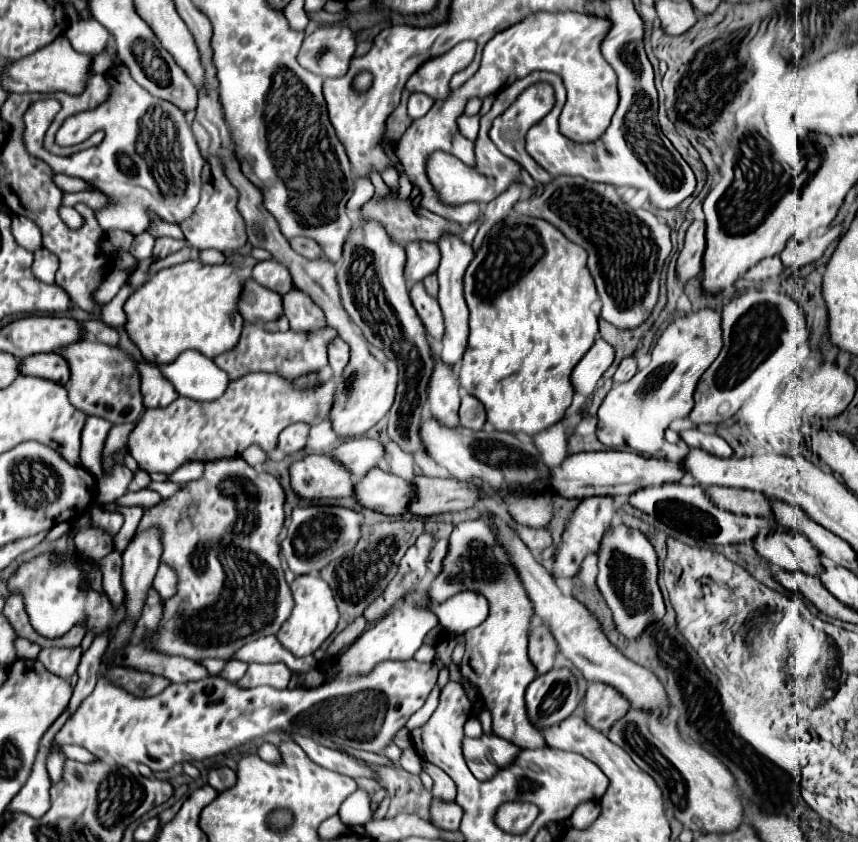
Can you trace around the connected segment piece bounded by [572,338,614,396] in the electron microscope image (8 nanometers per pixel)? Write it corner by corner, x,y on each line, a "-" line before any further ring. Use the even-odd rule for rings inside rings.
598,338
572,372
574,390
580,392
582,396
590,396
598,380
612,366
612,362
614,362
614,348
606,340

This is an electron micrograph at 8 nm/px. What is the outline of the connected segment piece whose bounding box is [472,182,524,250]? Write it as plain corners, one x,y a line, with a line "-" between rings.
512,182
512,186
510,186
508,190
504,190
504,194
500,194
498,198
494,198
492,202
488,202
488,204
484,206
484,222
482,222
482,226
480,226
478,234
476,234
474,244
472,244
474,250
478,250
482,238
488,234
488,230
490,230
496,222
500,222
500,220
504,220
504,218
508,216
508,212
512,210
512,206
518,202
522,188
524,188
522,182

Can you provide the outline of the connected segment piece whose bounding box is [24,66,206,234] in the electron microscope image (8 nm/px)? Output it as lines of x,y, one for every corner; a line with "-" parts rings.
126,66
108,70
108,82
112,84
112,98
94,110
70,116
56,134
60,146
72,146
84,142
90,131
104,130
106,138
100,146
70,158
60,158
44,150
44,134
60,111
60,103
56,99
41,99
24,114
24,142
28,152
42,158
52,170
84,178
92,182
96,190
114,198
114,206
96,212
96,218
106,232
126,230
130,234
142,234
148,228
148,212
156,212
164,220
180,224
194,214
200,198
200,172
206,164
192,128
186,122
186,114
172,102
152,98
148,90
132,80

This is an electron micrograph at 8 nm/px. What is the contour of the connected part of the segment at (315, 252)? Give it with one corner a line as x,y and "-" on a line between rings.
290,238
288,240
290,242
290,246
292,246
292,250
296,250
300,256
304,256
304,258
308,258
308,260
316,260
316,258
320,258
320,254
322,254
322,250
320,250
320,246
314,242
314,240
310,240
310,238

